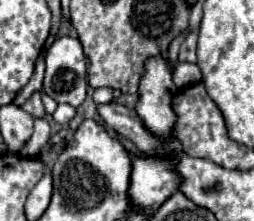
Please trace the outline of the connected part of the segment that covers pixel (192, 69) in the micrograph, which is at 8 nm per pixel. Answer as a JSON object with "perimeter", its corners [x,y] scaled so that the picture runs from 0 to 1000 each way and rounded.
{"perimeter":[[[705,281],[681,326],[681,371],[701,403],[744,394],[791,362],[791,326],[776,290]]]}

